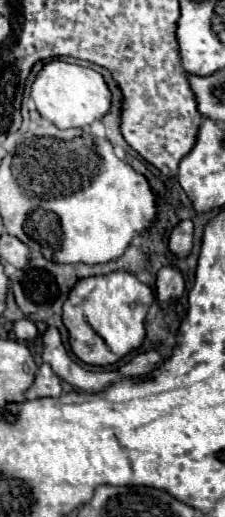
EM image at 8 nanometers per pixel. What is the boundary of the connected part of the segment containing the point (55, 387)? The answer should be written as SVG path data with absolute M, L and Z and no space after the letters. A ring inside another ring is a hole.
M43 364L37 370L33 386L25 392L25 398L43 398L43 396L61 396L61 380L47 364Z

